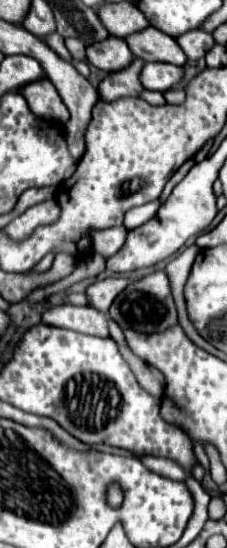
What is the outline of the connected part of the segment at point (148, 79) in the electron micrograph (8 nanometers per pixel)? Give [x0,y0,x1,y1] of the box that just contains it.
[141,63,185,91]

